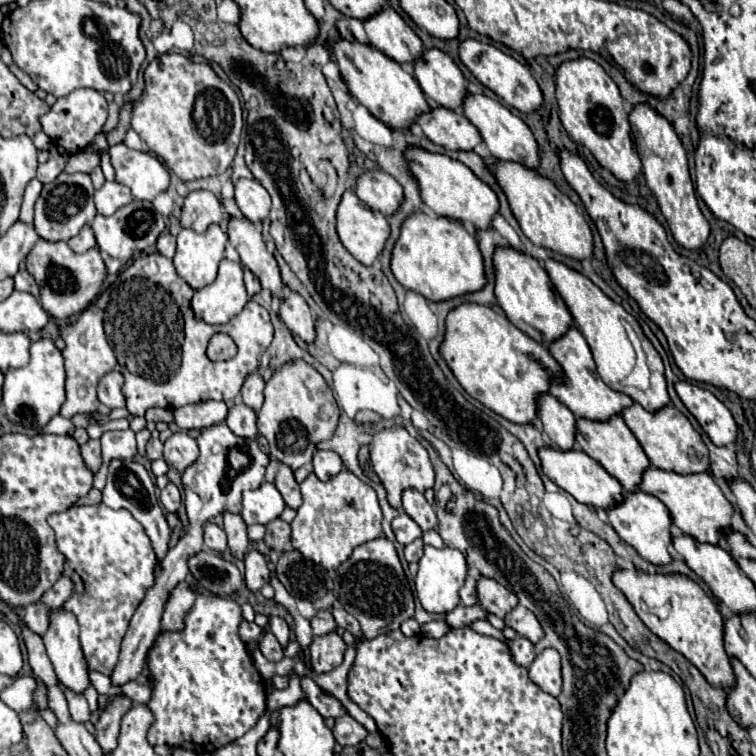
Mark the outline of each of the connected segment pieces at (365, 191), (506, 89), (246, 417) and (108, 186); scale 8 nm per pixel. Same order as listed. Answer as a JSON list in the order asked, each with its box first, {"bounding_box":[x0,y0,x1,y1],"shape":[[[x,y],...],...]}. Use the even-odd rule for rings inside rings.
[{"bounding_box":[356,170,402,216],"shape":[[[366,170],[356,180],[356,196],[372,210],[390,216],[402,202],[402,186],[384,170]]]},{"bounding_box":[458,38,542,112],"shape":[[[466,38],[464,42],[460,42],[458,46],[458,56],[464,62],[464,66],[486,86],[490,88],[498,98],[504,100],[504,104],[520,110],[520,112],[532,112],[542,104],[542,92],[536,84],[536,80],[532,78],[530,70],[520,64],[518,60],[514,60],[512,56],[504,54],[502,50],[498,50],[492,44],[484,44],[472,38]]]},{"bounding_box":[226,402,258,438],"shape":[[[236,402],[230,412],[228,412],[228,418],[226,418],[226,424],[228,428],[240,436],[240,438],[254,438],[258,434],[258,428],[256,428],[256,414],[254,410],[250,410],[244,402]]]},{"bounding_box":[94,182,134,216],"shape":[[[104,182],[104,186],[100,190],[96,190],[96,194],[94,194],[96,210],[104,216],[110,216],[112,212],[116,212],[118,208],[122,208],[124,204],[128,204],[132,200],[134,200],[134,196],[132,196],[130,188],[120,182]]]}]

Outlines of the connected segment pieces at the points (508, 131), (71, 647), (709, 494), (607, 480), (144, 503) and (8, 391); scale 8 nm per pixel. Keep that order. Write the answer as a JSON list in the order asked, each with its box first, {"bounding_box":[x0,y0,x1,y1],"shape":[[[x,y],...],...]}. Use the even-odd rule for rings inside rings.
[{"bounding_box":[462,92,538,168],"shape":[[[466,92],[462,112],[478,128],[482,140],[488,144],[494,158],[516,160],[516,162],[522,162],[528,168],[538,168],[538,146],[536,146],[536,140],[534,140],[530,128],[518,116],[514,116],[504,104],[488,98],[486,94]]]},{"bounding_box":[42,610,90,694],"shape":[[[64,610],[54,612],[50,620],[50,628],[42,640],[58,680],[74,694],[84,694],[84,690],[90,686],[90,678],[78,642],[76,618]]]},{"bounding_box":[640,466,734,544],"shape":[[[650,466],[642,474],[640,490],[656,496],[668,508],[672,522],[684,534],[696,538],[698,542],[718,544],[718,540],[722,538],[722,530],[730,528],[730,516],[734,508],[726,500],[720,486],[708,474],[678,474],[678,472],[666,472]]]},{"bounding_box":[538,446,622,508],"shape":[[[542,446],[538,450],[538,458],[542,462],[544,474],[562,490],[572,494],[578,502],[584,502],[588,506],[598,506],[598,508],[608,508],[614,506],[622,500],[622,486],[616,478],[608,476],[608,472],[586,452],[582,450],[558,450],[552,446]]]},{"bounding_box":[102,460,170,572],"shape":[[[112,460],[110,468],[108,468],[108,478],[106,478],[106,486],[102,490],[102,502],[114,510],[128,510],[146,530],[150,544],[154,548],[156,554],[156,572],[160,572],[160,562],[164,560],[166,552],[168,552],[168,540],[170,540],[170,526],[164,518],[164,512],[154,496],[154,484],[150,474],[146,472],[146,468],[142,464],[124,464],[122,460]]]},{"bounding_box":[4,340,66,432],"shape":[[[36,340],[30,346],[30,364],[24,368],[8,370],[4,376],[4,410],[8,420],[28,432],[42,432],[42,428],[60,412],[60,406],[66,400],[64,392],[66,372],[64,358],[52,340]]]}]

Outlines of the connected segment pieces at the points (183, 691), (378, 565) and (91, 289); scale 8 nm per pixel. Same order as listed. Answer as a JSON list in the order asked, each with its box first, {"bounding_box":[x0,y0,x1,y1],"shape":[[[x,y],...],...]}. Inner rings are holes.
[{"bounding_box":[148,594,266,754],"shape":[[[198,594],[196,604],[184,618],[186,628],[174,634],[160,634],[156,638],[154,648],[148,654],[150,678],[154,680],[148,706],[156,716],[156,722],[148,730],[148,742],[152,746],[168,744],[192,750],[196,754],[216,752],[224,744],[230,744],[232,740],[244,736],[250,728],[254,728],[254,724],[266,710],[266,690],[264,680],[254,668],[254,662],[246,650],[246,644],[236,636],[240,620],[240,606],[232,598]]]},{"bounding_box":[334,536,414,638],"shape":[[[378,536],[368,544],[358,546],[352,556],[338,566],[334,594],[342,606],[356,616],[366,638],[376,638],[384,632],[398,630],[400,624],[414,616],[412,590],[402,570],[394,544],[386,536]]]},{"bounding_box":[26,240,106,320],"shape":[[[38,240],[38,244],[30,250],[30,254],[26,256],[26,270],[40,286],[40,304],[48,314],[58,320],[66,320],[82,312],[98,296],[102,280],[106,276],[106,268],[98,248],[92,248],[84,254],[76,254],[66,242],[46,240]]]}]

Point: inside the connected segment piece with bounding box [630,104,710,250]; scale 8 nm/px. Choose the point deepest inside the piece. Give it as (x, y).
(664, 159)

